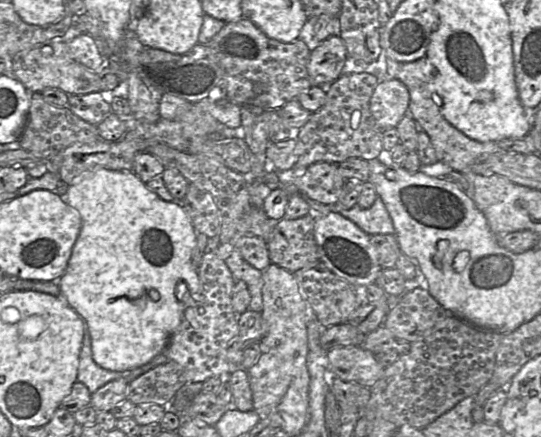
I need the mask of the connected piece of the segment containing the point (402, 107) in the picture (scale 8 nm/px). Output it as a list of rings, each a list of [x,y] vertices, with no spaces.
[[[387,77],[376,86],[370,99],[370,111],[381,129],[396,128],[407,115],[409,103],[410,94],[406,85]]]

